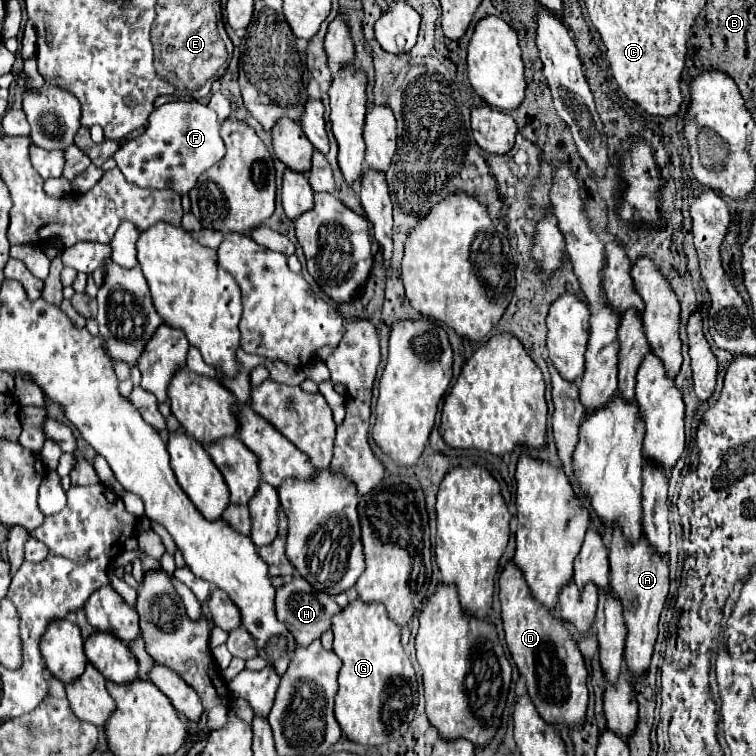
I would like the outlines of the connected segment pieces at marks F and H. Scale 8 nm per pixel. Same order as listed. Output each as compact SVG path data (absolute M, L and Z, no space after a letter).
M192 99L170 101L156 107L148 117L146 131L136 139L126 141L120 151L116 151L114 159L122 175L138 187L174 189L184 195L196 185L200 173L218 163L224 153L226 147L220 137L218 115L208 105Z
M294 577L290 583L284 583L282 587L276 589L276 597L274 597L274 607L276 607L276 617L284 623L288 631L294 635L298 645L312 643L312 639L320 639L320 635L330 629L330 619L332 615L336 615L336 611L340 611L340 607L336 605L336 601L322 593L316 591L304 577Z

